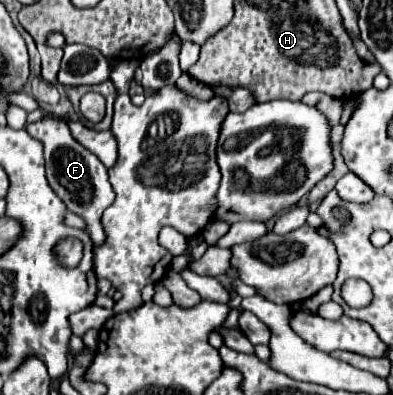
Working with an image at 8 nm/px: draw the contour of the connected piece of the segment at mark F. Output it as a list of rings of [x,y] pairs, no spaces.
[[[43,116],[41,120],[27,124],[25,130],[35,140],[39,140],[45,148],[45,168],[47,168],[49,186],[65,202],[69,212],[81,216],[87,222],[87,234],[91,236],[93,244],[97,246],[99,242],[103,242],[103,228],[101,228],[99,218],[105,212],[105,208],[109,208],[115,200],[115,192],[109,184],[107,168],[93,152],[89,152],[85,146],[81,146],[73,138],[65,120],[55,120],[51,116]]]

